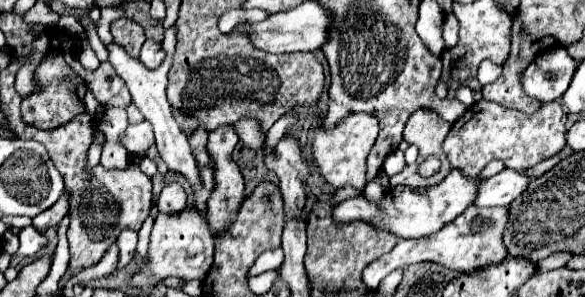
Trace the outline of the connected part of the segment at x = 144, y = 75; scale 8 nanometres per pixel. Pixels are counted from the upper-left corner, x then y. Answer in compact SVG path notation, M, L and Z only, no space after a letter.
M175 25L165 31L165 37L169 37L169 39L165 39L165 53L167 53L167 57L165 57L163 65L157 67L157 69L153 69L153 71L147 69L145 65L141 65L141 61L129 57L129 53L127 53L123 47L119 47L117 43L107 45L107 49L109 49L109 63L115 67L117 75L119 75L123 81L127 81L129 93L131 93L131 97L133 97L133 103L135 103L137 109L145 115L145 119L153 125L155 145L157 145L157 149L159 149L161 159L163 159L165 165L169 167L169 173L179 173L179 175L183 175L183 177L191 183L191 187L199 187L199 185L201 185L199 169L197 169L197 161L195 161L195 157L193 157L193 151L191 151L191 147L189 147L189 139L187 139L187 135L179 129L179 125L175 123L175 119L173 119L173 115L171 115L171 107L169 107L167 97L165 97L167 71L169 71L169 67L171 67L171 63L173 63L175 41L177 41L177 29L175 29Z

